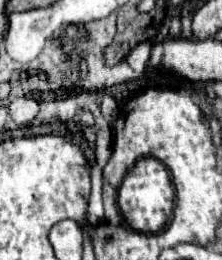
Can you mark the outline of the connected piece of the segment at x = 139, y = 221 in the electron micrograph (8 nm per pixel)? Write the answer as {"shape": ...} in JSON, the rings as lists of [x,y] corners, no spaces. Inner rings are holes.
{"shape":[[[156,158],[139,159],[118,188],[118,210],[126,225],[138,232],[160,232],[170,220],[174,188],[166,166]]]}

